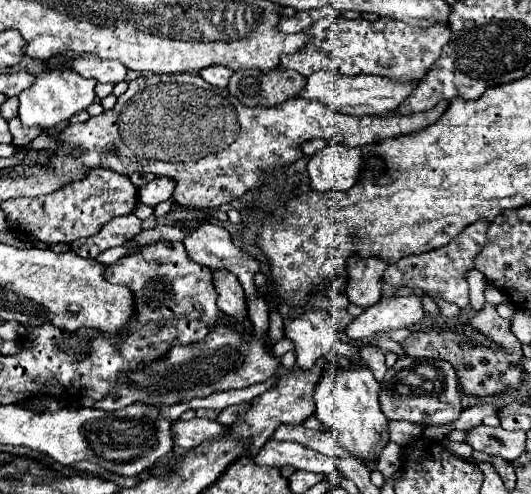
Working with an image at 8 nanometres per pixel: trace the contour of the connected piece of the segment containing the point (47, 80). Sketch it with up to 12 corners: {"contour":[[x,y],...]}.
{"contour":[[39,74],[19,94],[23,126],[69,120],[95,102],[95,80]]}

